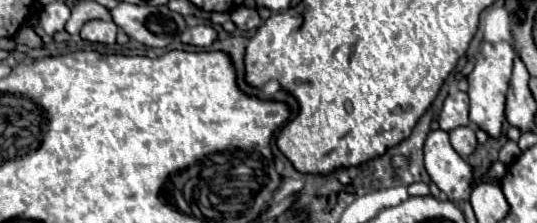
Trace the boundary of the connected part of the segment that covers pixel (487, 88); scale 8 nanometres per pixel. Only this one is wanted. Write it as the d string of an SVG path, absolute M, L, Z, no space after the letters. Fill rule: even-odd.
M483 42L481 46L483 56L475 62L473 72L467 76L469 82L469 98L471 98L471 110L469 110L469 120L477 124L483 132L487 132L491 138L501 138L501 128L505 120L505 94L509 86L509 76L513 70L513 56L515 50L507 42Z

